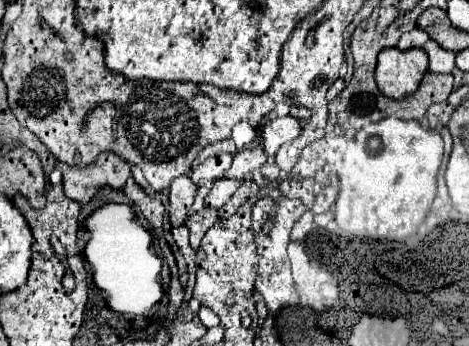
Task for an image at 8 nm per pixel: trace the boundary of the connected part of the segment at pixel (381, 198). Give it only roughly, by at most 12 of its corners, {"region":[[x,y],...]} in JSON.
{"region":[[388,116],[346,154],[336,224],[404,242],[424,222],[438,132]]}

